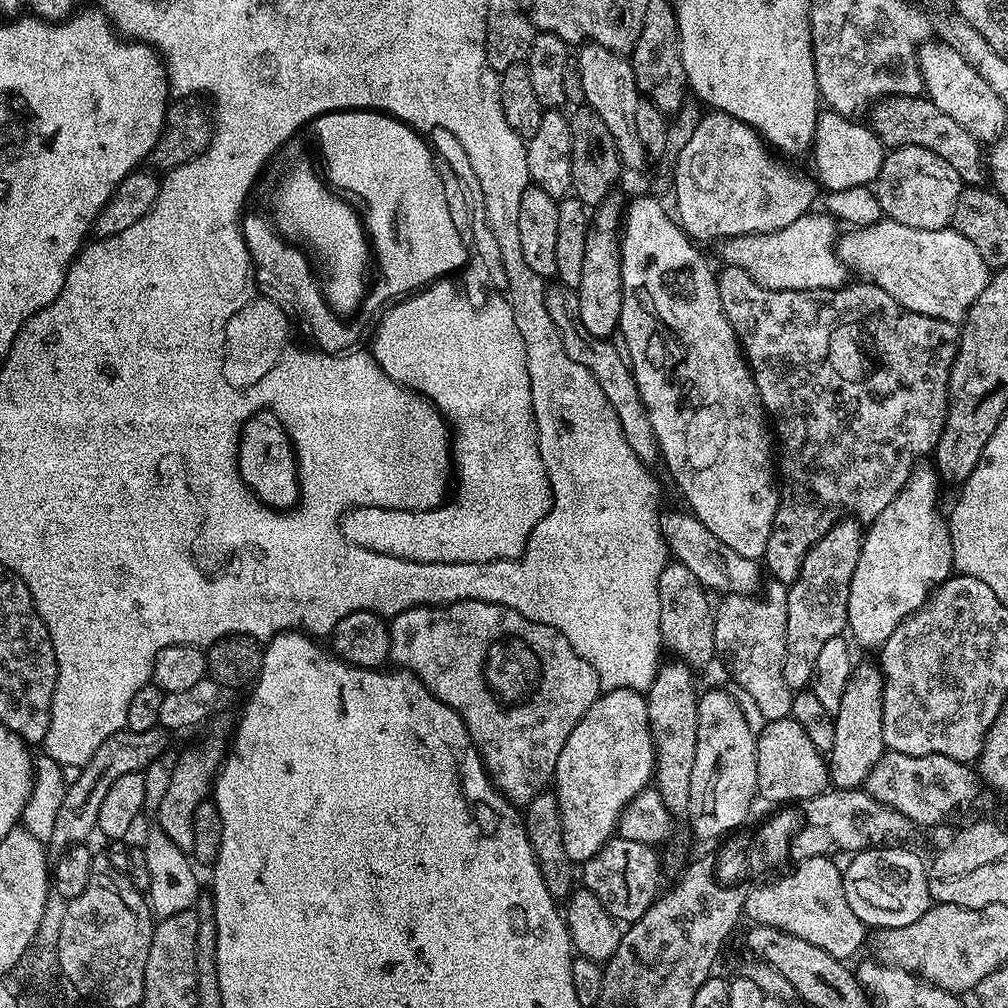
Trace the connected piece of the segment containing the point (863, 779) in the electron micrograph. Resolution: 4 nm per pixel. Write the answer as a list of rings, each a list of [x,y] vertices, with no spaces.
[[[857,663],[850,674],[850,682],[846,682],[846,691],[842,694],[842,706],[834,714],[834,746],[827,753],[828,779],[831,787],[836,790],[860,788],[867,785],[870,770],[885,754],[884,739],[882,738],[882,698],[884,697],[884,676],[875,663]]]

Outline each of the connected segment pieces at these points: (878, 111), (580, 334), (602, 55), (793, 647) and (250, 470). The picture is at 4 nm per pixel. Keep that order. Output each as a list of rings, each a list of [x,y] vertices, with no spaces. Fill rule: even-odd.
[[[889,96],[876,101],[870,109],[870,127],[885,149],[902,146],[922,146],[922,150],[930,150],[942,158],[942,162],[950,162],[960,176],[964,186],[980,186],[986,180],[986,152],[981,141],[974,139],[966,126],[958,126],[954,118],[942,114],[934,102],[923,97]]]
[[[559,282],[553,285],[553,288],[551,285],[545,291],[544,301],[546,310],[550,310],[550,318],[554,318],[554,326],[560,328],[566,354],[570,354],[570,358],[578,366],[586,366],[586,370],[594,374],[598,386],[602,386],[602,394],[606,394],[606,402],[610,402],[610,406],[614,406],[614,414],[618,414],[618,426],[622,426],[622,434],[626,434],[630,450],[634,450],[634,454],[638,454],[638,458],[644,464],[655,465],[655,460],[657,463],[661,459],[658,438],[654,434],[654,426],[650,426],[650,414],[642,402],[642,394],[638,394],[638,386],[625,353],[619,347],[616,349],[608,340],[597,340],[596,337],[589,336],[580,325],[580,311],[575,291]]]
[[[591,42],[585,43],[579,49],[580,57],[575,57],[574,72],[580,75],[580,88],[584,91],[583,103],[587,107],[593,108],[598,114],[598,118],[602,118],[602,122],[606,122],[607,128],[610,129],[610,135],[614,138],[614,146],[618,146],[618,154],[620,155],[620,163],[625,169],[640,168],[646,161],[646,153],[641,138],[638,136],[638,129],[635,126],[635,115],[638,106],[642,101],[640,90],[636,86],[636,75],[632,69],[631,59],[627,55],[610,50],[601,44]]]
[[[855,518],[839,520],[806,554],[798,578],[788,585],[786,602],[786,658],[782,678],[793,690],[804,690],[812,683],[814,661],[830,638],[841,635],[848,626],[848,587],[858,562],[862,525]]]
[[[257,409],[240,432],[239,472],[243,482],[269,508],[289,505],[300,486],[296,457],[288,452],[290,440],[271,409]]]

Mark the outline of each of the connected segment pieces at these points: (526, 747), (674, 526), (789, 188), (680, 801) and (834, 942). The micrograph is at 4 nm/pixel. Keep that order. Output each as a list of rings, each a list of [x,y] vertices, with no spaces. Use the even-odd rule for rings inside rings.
[[[459,600],[443,606],[411,608],[391,617],[388,633],[390,634],[391,663],[397,669],[412,672],[443,704],[450,706],[463,718],[464,725],[467,726],[468,732],[472,736],[472,741],[480,751],[484,770],[488,773],[489,780],[492,781],[496,791],[517,806],[527,806],[537,794],[549,787],[550,781],[556,775],[558,754],[562,754],[562,746],[566,746],[566,738],[570,738],[570,730],[574,730],[574,726],[578,726],[582,714],[586,714],[586,710],[590,710],[592,703],[602,695],[600,679],[594,666],[590,666],[590,662],[586,662],[586,658],[578,655],[574,646],[570,646],[570,642],[566,642],[562,633],[545,624],[528,620],[522,614],[501,604],[491,604],[481,600]]]
[[[665,511],[660,517],[660,529],[675,563],[686,566],[686,570],[691,570],[694,578],[698,578],[698,582],[702,582],[706,590],[717,588],[720,594],[753,595],[762,584],[761,565],[750,558],[742,558],[742,554],[730,550],[726,542],[718,542],[718,538],[714,538],[714,534],[710,534],[710,530],[702,526],[697,516],[684,512]]]
[[[712,110],[707,114],[709,116],[704,114],[699,117],[697,128],[678,156],[675,172],[670,179],[672,184],[676,183],[674,216],[684,233],[696,242],[731,242],[735,236],[777,232],[790,226],[790,222],[798,222],[798,218],[802,218],[815,205],[812,203],[816,200],[817,185],[811,179],[808,181],[806,177],[791,172],[786,165],[779,164],[769,145],[755,130],[746,126],[746,122],[725,112]]]
[[[675,658],[661,663],[654,682],[648,688],[648,721],[656,747],[656,793],[666,802],[673,817],[680,818],[690,806],[690,770],[694,770],[694,754],[698,754],[698,687],[693,669]]]
[[[819,856],[809,860],[801,860],[791,870],[777,875],[773,884],[760,884],[749,887],[744,913],[745,917],[752,919],[753,925],[761,924],[782,930],[786,934],[794,934],[794,938],[802,938],[802,942],[810,942],[810,946],[818,946],[818,950],[826,950],[834,958],[848,962],[851,956],[864,944],[866,925],[860,921],[858,914],[850,910],[850,902],[846,902],[844,877],[841,865],[836,865],[835,859]]]

